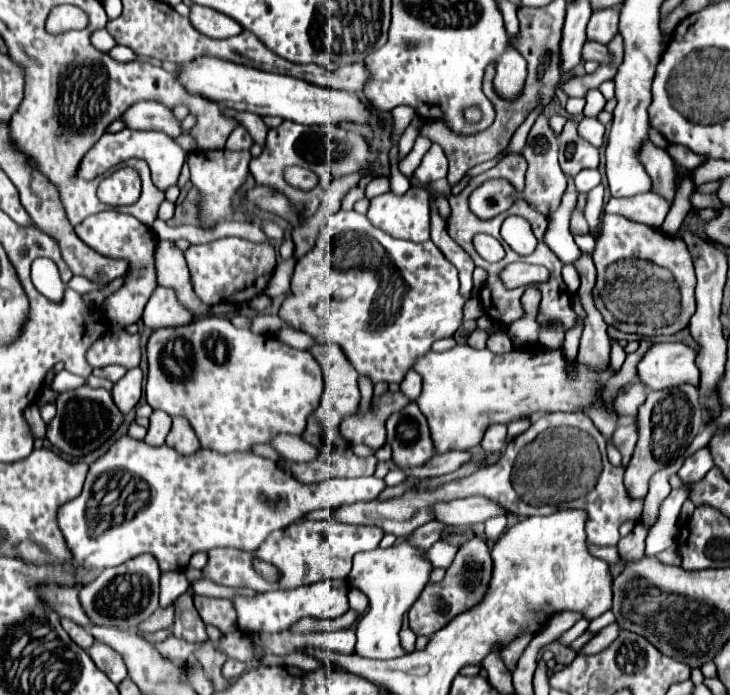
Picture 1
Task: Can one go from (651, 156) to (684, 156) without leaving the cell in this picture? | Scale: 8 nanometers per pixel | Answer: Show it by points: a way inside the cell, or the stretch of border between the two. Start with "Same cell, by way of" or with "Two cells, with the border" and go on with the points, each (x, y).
Two cells, with the border (666, 149), (666, 151), (669, 153), (669, 156), (673, 158), (674, 163), (676, 163), (676, 165)

